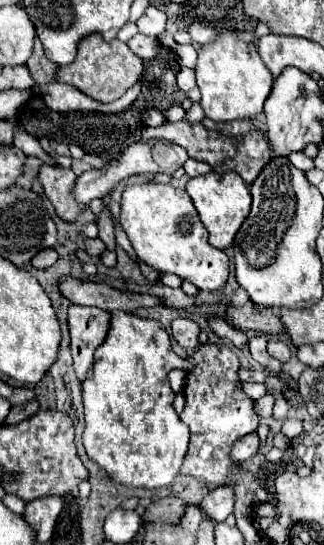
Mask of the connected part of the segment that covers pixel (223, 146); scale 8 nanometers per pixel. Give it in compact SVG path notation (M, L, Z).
M186 118L180 120L180 122L166 122L158 128L144 128L142 132L142 140L148 142L148 140L166 140L166 142L174 142L178 146L182 146L190 158L194 160L202 160L206 164L210 164L210 168L218 174L224 174L224 172L236 172L242 176L242 180L252 186L254 180L258 178L258 174L262 172L262 168L272 160L272 154L270 154L270 146L268 146L268 140L264 136L262 130L252 130L252 132L246 132L246 134L240 134L236 138L228 138L228 136L222 136L222 134L216 134L212 130L208 130L202 122L188 122Z

